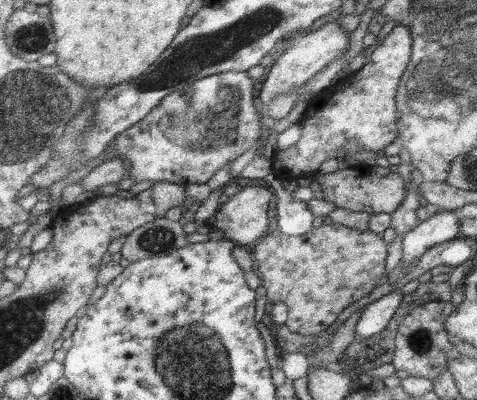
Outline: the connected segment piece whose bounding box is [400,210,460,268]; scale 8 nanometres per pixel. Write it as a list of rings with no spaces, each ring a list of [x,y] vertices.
[[[438,210],[432,216],[418,224],[415,229],[409,230],[402,236],[401,263],[403,268],[419,259],[422,254],[435,244],[455,239],[459,236],[459,219],[455,211]]]

